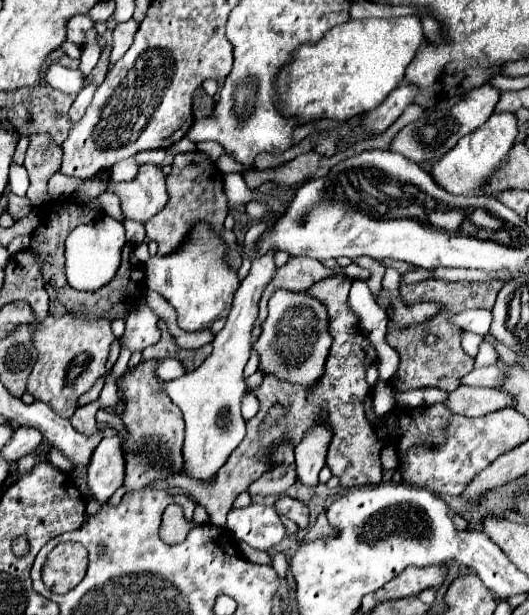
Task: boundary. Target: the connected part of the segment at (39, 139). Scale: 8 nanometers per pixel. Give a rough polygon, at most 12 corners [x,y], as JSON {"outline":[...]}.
{"outline":[[29,135],[23,165],[27,191],[39,207],[51,201],[47,179],[61,167],[61,147],[47,135]]}

